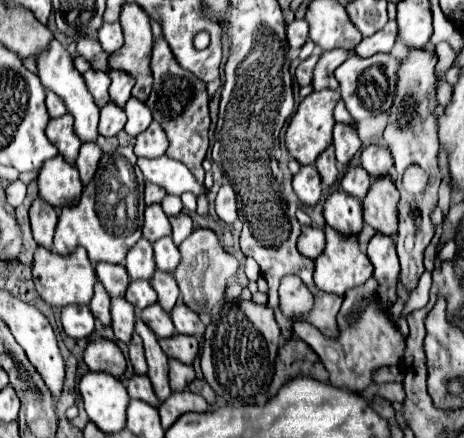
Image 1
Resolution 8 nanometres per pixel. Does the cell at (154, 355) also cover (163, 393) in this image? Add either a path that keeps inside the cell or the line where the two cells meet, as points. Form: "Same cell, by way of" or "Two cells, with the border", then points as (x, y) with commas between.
Same cell, by way of (160, 374)

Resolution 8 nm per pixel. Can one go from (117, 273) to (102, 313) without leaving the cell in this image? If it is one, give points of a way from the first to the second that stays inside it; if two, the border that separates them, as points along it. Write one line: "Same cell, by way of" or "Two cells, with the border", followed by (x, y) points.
Two cells, with the border (97, 281), (100, 281), (104, 285), (104, 288), (106, 288), (111, 298)

